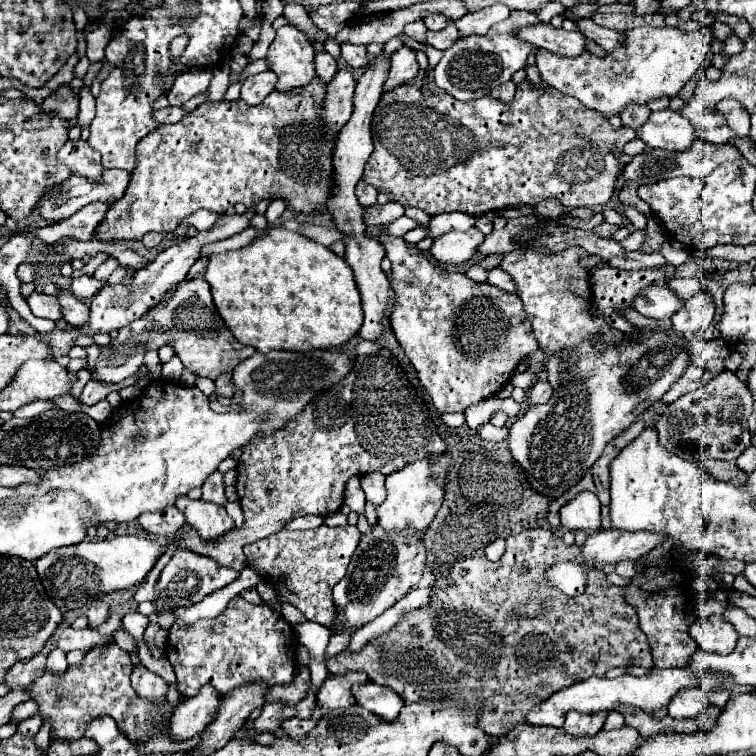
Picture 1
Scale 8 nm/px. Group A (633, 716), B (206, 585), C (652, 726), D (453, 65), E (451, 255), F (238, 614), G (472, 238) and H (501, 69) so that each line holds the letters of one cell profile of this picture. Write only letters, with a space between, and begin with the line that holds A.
A C
B
D H
E G
F

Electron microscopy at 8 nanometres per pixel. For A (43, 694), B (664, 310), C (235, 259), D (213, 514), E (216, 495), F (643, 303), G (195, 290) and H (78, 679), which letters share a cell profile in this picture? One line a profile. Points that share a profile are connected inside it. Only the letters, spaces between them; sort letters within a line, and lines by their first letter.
A H
B F
C
D
E
G

